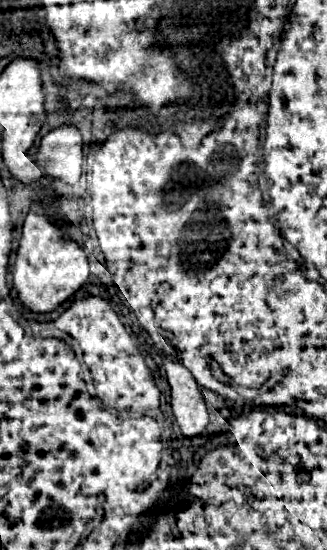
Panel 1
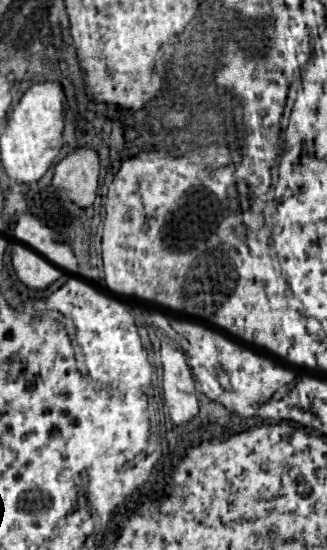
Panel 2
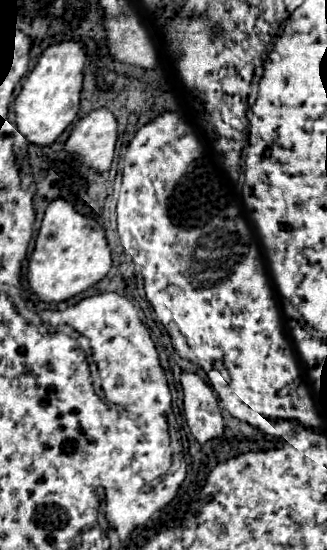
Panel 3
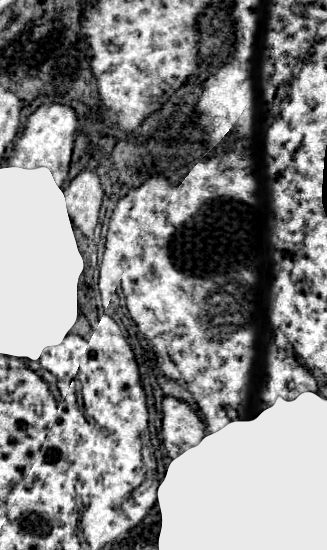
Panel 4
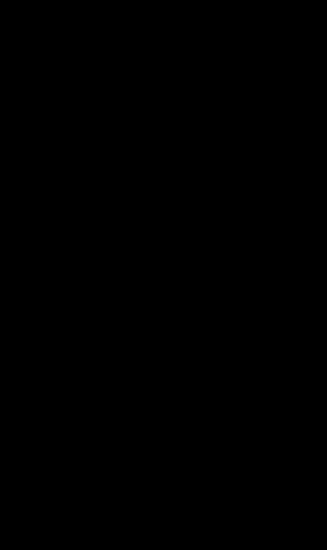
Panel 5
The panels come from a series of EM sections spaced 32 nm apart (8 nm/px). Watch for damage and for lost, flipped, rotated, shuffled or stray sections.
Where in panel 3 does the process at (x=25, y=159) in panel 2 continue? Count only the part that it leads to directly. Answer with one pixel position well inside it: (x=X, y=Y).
(x=49, y=102)

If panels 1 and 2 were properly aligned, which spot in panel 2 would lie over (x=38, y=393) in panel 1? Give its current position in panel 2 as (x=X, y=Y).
(x=25, y=376)

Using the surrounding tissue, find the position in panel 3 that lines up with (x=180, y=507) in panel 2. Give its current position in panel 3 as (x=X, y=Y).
(x=204, y=521)

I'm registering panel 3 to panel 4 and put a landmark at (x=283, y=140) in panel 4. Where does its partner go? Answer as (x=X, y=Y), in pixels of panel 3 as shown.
(x=265, y=115)

